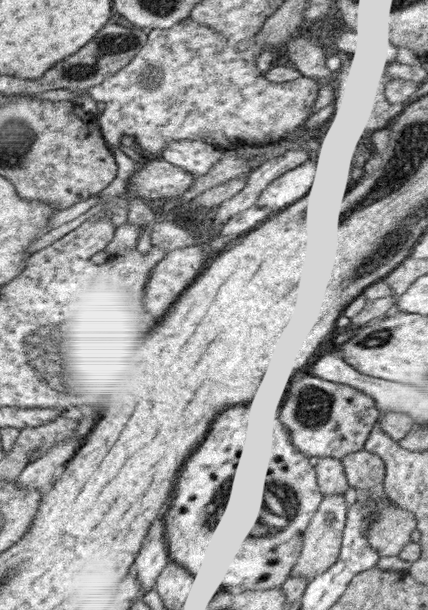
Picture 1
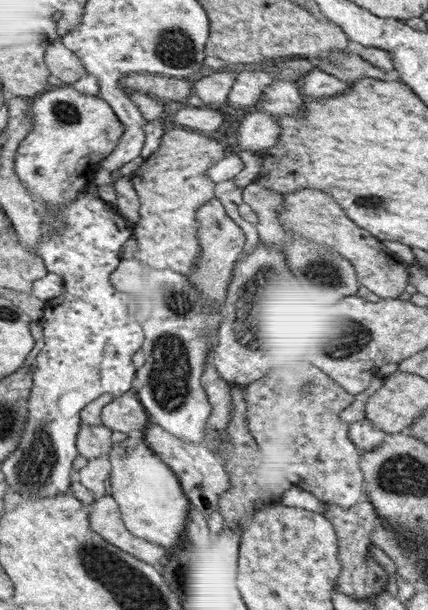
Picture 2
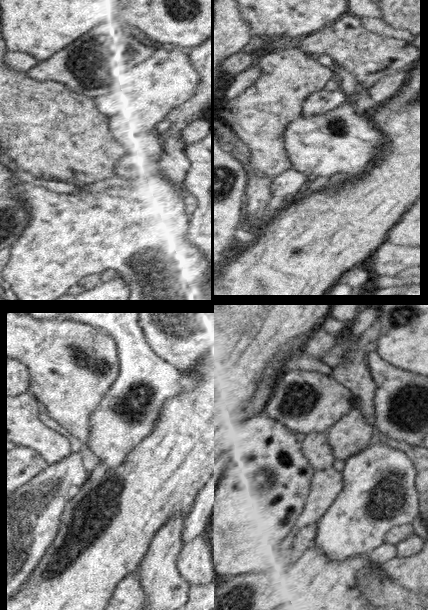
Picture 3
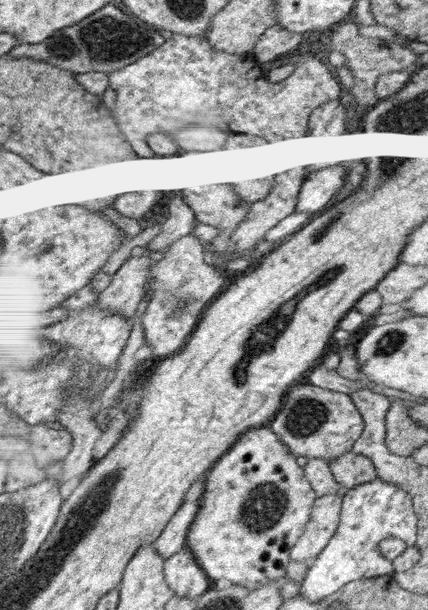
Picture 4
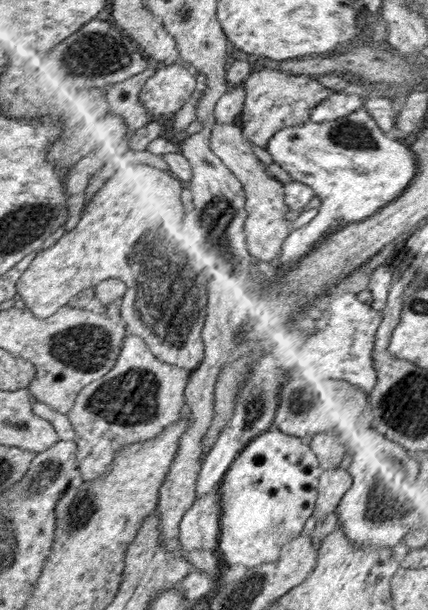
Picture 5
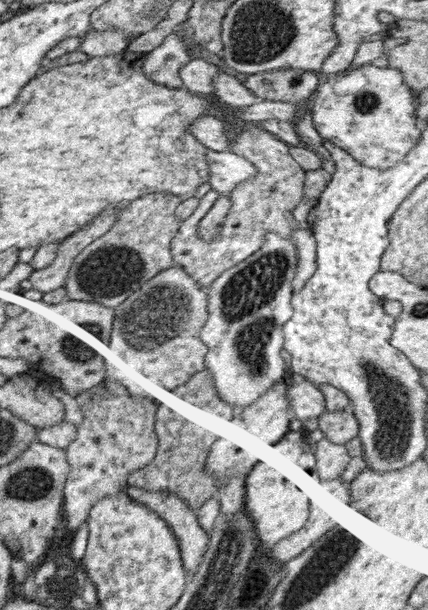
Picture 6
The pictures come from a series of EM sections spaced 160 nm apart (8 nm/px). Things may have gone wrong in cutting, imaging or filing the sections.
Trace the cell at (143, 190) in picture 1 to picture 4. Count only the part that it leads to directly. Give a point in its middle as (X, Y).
(213, 204)

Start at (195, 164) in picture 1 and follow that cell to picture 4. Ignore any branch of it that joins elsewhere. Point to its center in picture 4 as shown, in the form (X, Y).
(198, 139)

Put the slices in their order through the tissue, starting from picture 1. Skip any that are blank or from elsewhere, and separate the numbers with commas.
1, 4, 3, 5, 2, 6

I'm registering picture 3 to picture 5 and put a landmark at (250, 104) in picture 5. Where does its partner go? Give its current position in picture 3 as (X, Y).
(250, 91)

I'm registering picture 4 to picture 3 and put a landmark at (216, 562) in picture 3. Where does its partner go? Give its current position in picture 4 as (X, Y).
(215, 563)

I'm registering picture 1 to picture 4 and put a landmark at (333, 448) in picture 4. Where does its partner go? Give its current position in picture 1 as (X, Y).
(341, 439)

